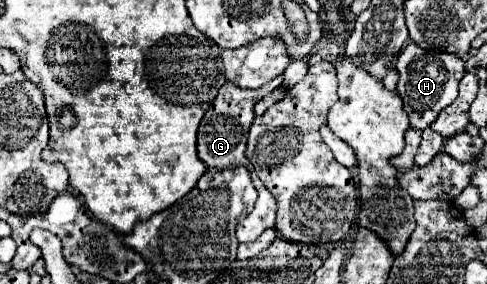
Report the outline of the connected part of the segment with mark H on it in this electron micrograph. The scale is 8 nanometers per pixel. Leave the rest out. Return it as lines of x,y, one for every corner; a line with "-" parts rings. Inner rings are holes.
413,42
399,54
395,68
399,72
397,94
403,98
403,110
409,114
411,126
425,130
439,116
443,108
447,108
457,98
459,80
465,74
463,60
459,56
447,52
427,52

